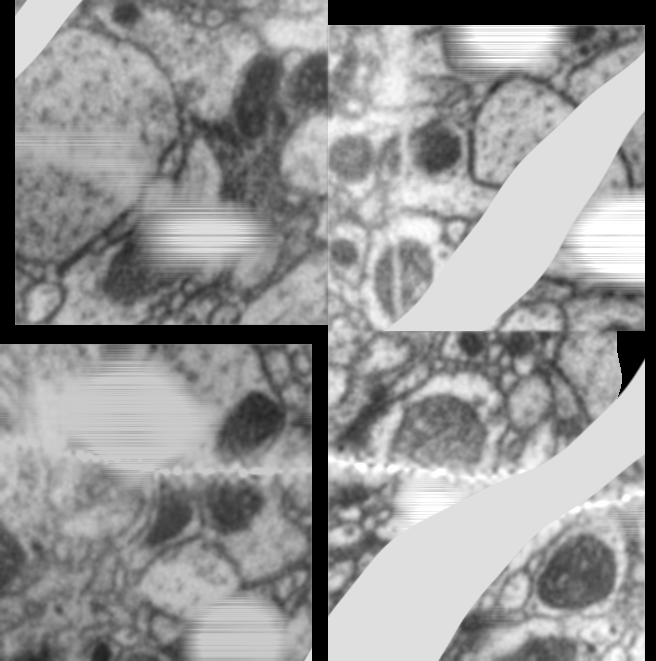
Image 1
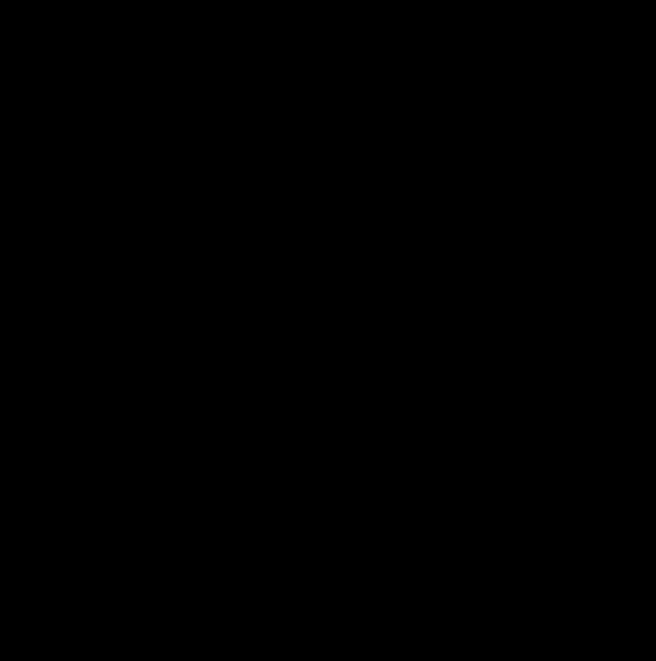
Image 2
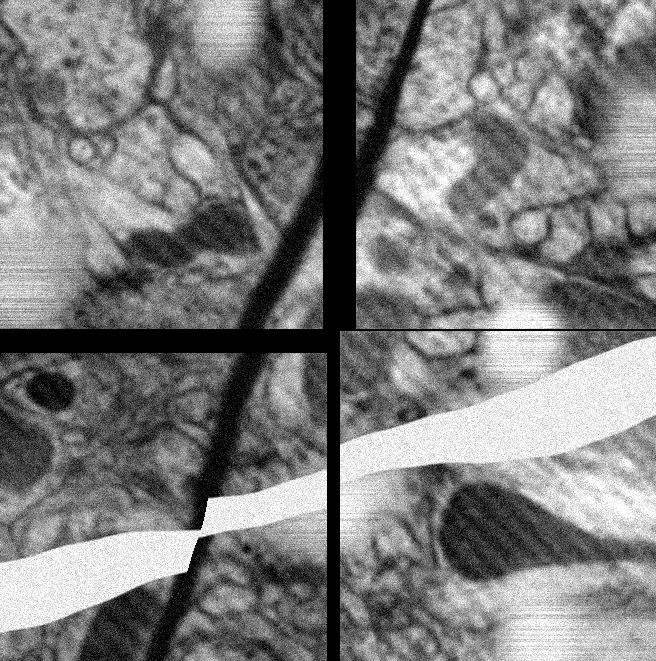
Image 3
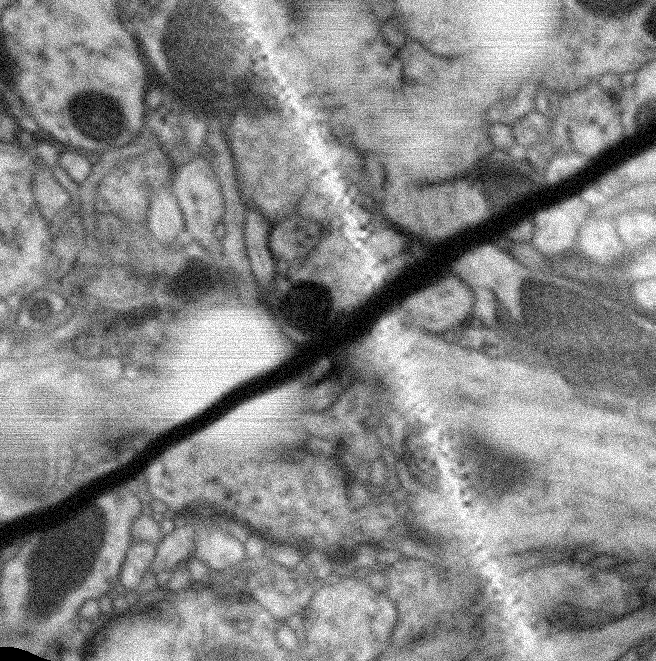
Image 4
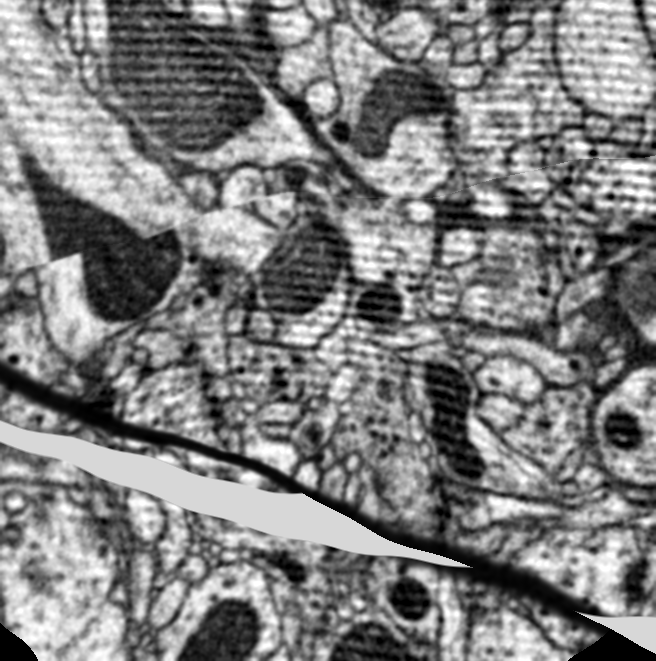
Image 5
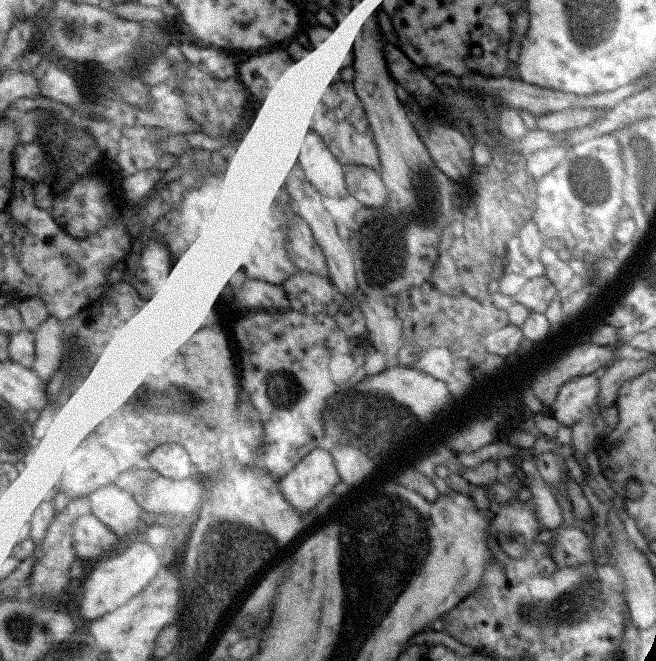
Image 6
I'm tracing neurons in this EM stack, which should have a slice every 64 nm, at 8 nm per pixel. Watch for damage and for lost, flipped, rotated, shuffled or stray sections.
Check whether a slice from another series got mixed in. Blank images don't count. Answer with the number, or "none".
1

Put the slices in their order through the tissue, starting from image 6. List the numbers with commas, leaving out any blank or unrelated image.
6, 3, 5, 4

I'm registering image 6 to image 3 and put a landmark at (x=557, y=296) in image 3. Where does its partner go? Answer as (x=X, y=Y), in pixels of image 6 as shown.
(x=224, y=527)

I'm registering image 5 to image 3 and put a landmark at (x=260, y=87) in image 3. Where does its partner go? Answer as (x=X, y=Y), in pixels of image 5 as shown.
(x=601, y=272)

